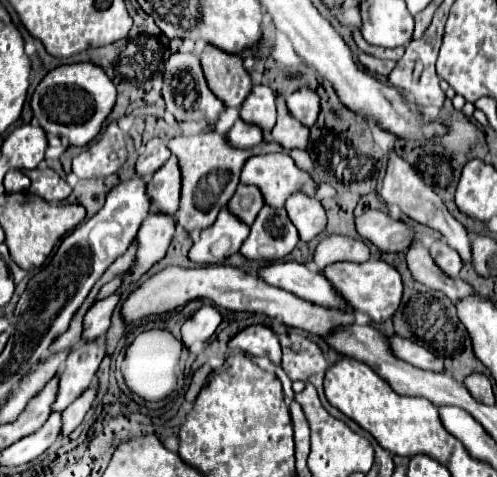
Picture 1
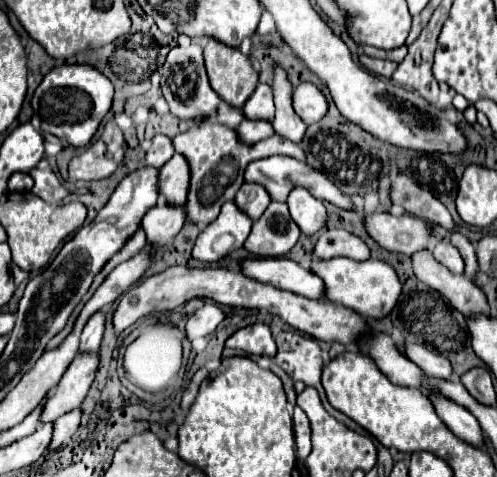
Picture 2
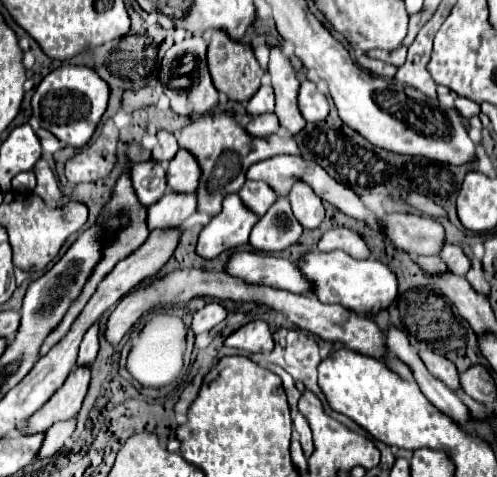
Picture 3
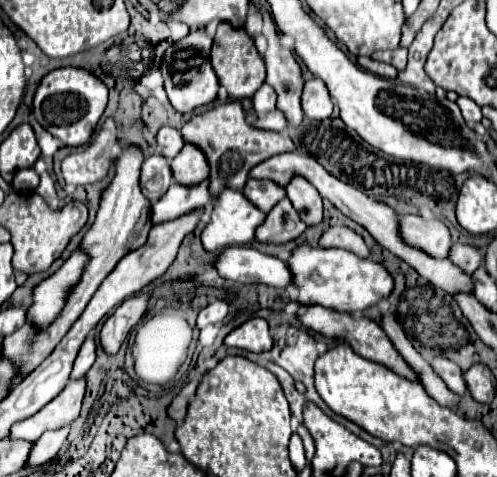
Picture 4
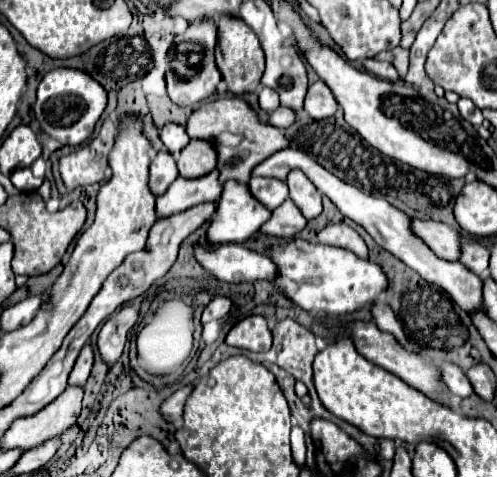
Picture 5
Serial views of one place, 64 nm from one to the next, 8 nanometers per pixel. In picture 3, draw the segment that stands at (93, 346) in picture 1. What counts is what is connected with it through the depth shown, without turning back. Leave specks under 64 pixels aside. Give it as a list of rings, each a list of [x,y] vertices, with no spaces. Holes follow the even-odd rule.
[[[76,366],[68,374],[64,386],[56,390],[56,396],[52,396],[48,404],[44,404],[40,412],[36,412],[36,416],[30,416],[30,420],[26,422],[26,428],[20,428],[20,434],[26,436],[30,432],[44,432],[54,422],[76,416],[90,384],[90,376],[92,376],[90,370],[92,366]]]

